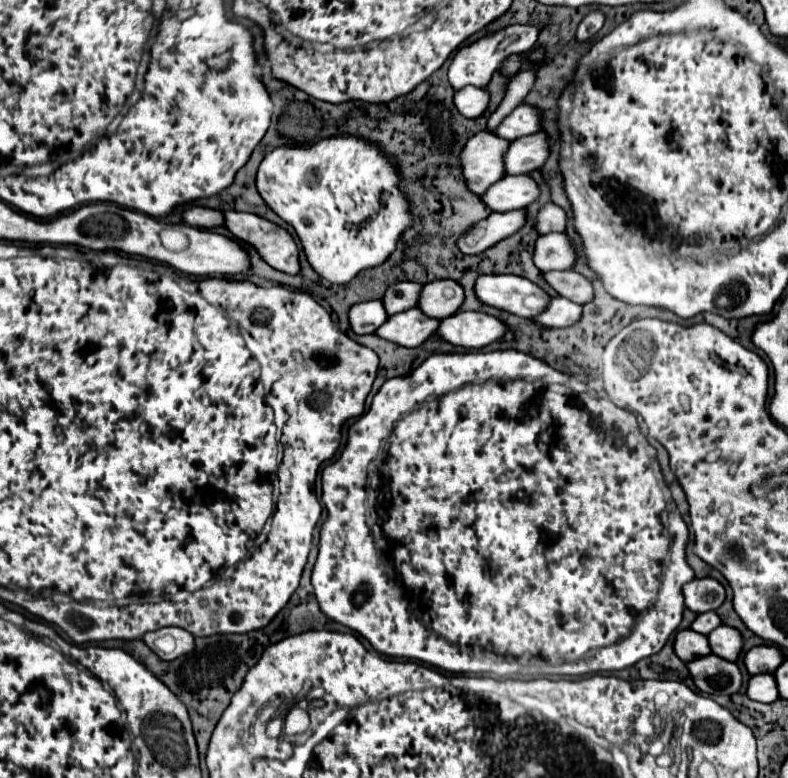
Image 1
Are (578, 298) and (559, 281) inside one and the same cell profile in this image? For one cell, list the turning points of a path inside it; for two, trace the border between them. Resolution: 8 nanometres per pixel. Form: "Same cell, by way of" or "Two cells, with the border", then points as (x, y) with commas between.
Same cell, by way of (568, 289)

